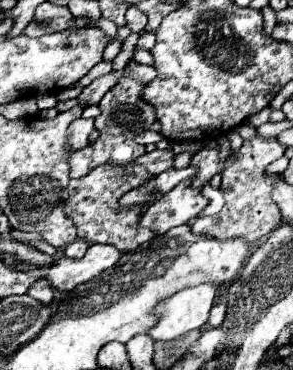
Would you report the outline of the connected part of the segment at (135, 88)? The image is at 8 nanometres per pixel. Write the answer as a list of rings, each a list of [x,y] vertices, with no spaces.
[[[129,61],[125,65],[123,73],[125,75],[121,75],[121,79],[113,87],[113,91],[109,91],[109,95],[105,95],[99,103],[101,115],[95,119],[95,129],[99,131],[99,139],[69,155],[69,177],[71,179],[81,179],[89,171],[93,171],[97,165],[105,165],[105,163],[107,165],[129,165],[133,159],[137,159],[139,155],[145,153],[145,147],[135,143],[133,137],[137,133],[149,129],[157,119],[153,117],[153,107],[149,107],[149,103],[143,103],[143,99],[139,97],[139,91],[157,73],[153,71],[153,67],[141,65],[137,61]]]

